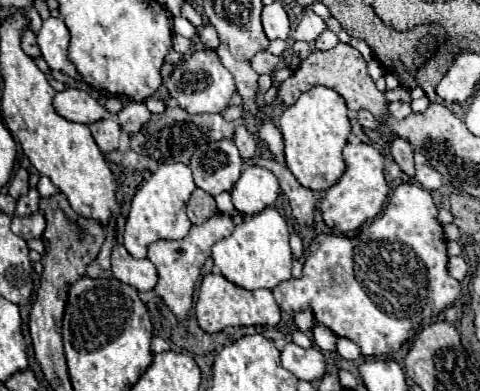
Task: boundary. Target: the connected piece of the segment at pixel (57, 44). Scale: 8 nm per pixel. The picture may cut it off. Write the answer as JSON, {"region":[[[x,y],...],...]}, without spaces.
{"region":[[[50,16],[48,20],[44,20],[36,38],[38,38],[42,58],[46,60],[50,70],[60,70],[68,76],[76,76],[76,68],[68,60],[68,52],[66,52],[70,42],[70,32],[60,18]]]}

